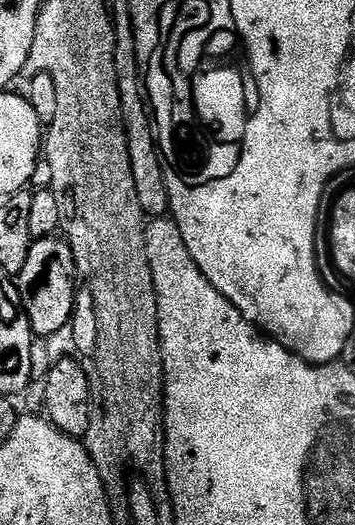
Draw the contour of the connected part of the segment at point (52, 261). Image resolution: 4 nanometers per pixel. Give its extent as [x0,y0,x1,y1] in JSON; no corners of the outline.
[17,239,76,337]

